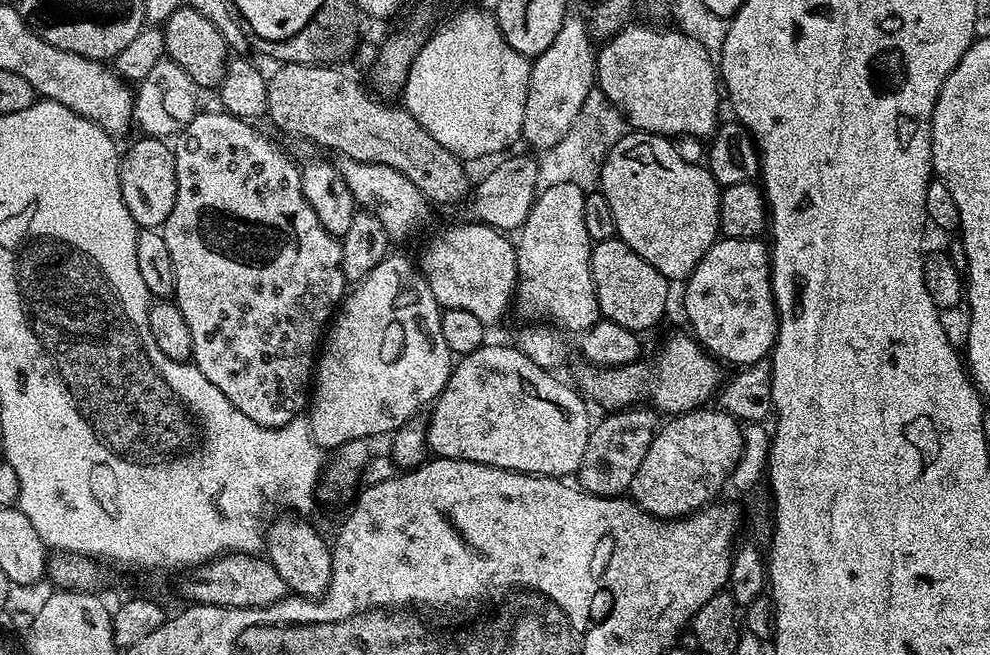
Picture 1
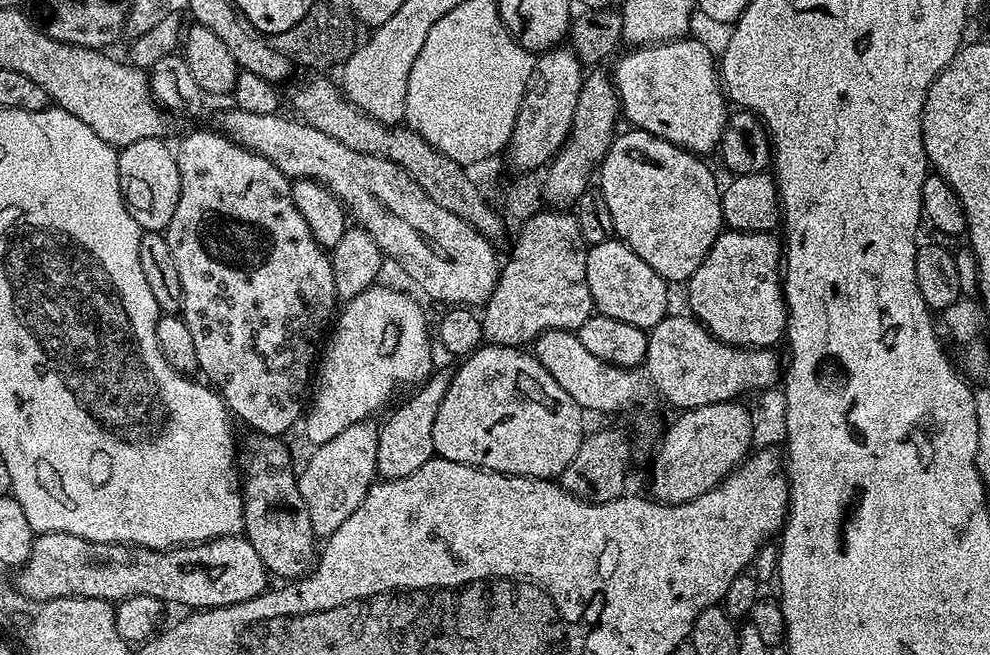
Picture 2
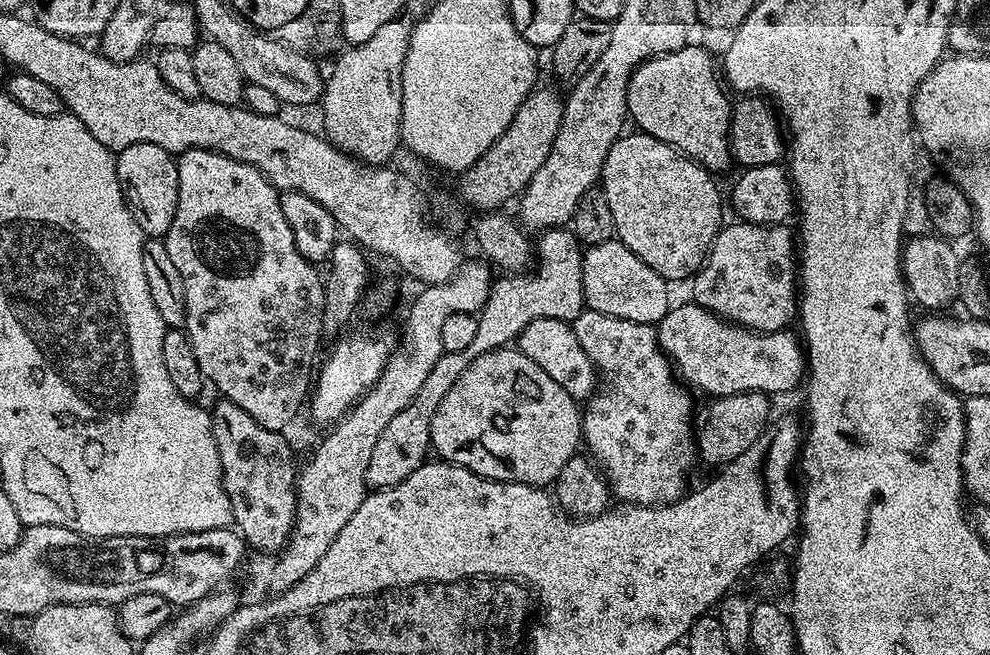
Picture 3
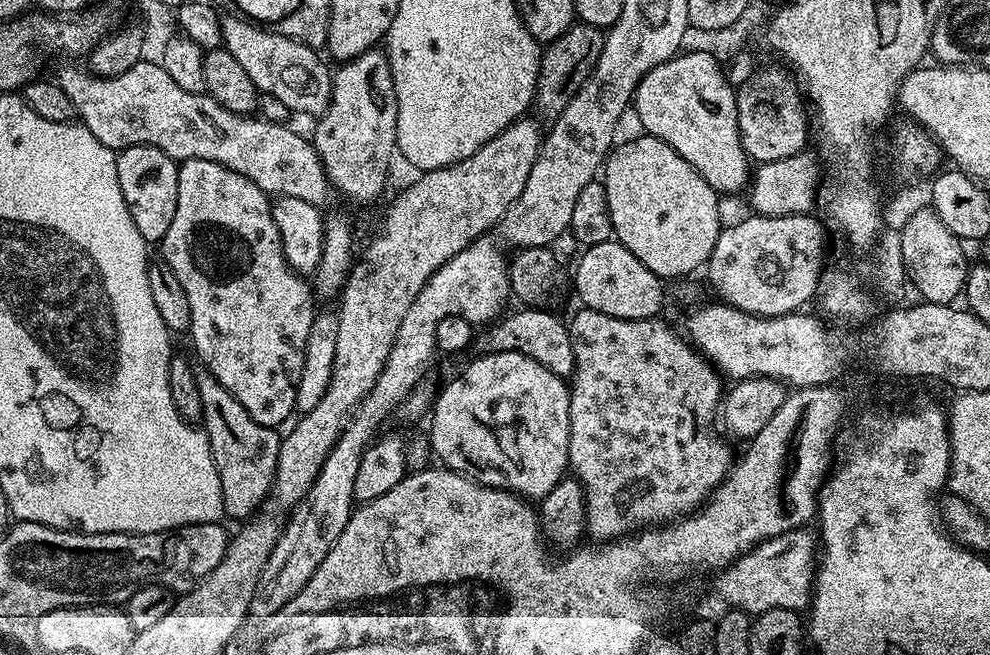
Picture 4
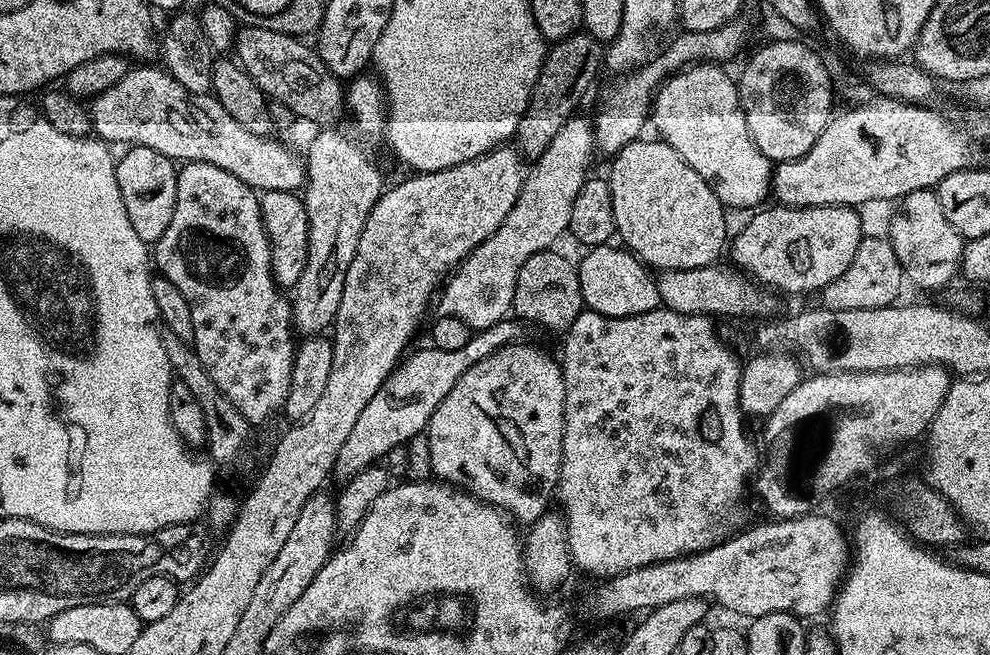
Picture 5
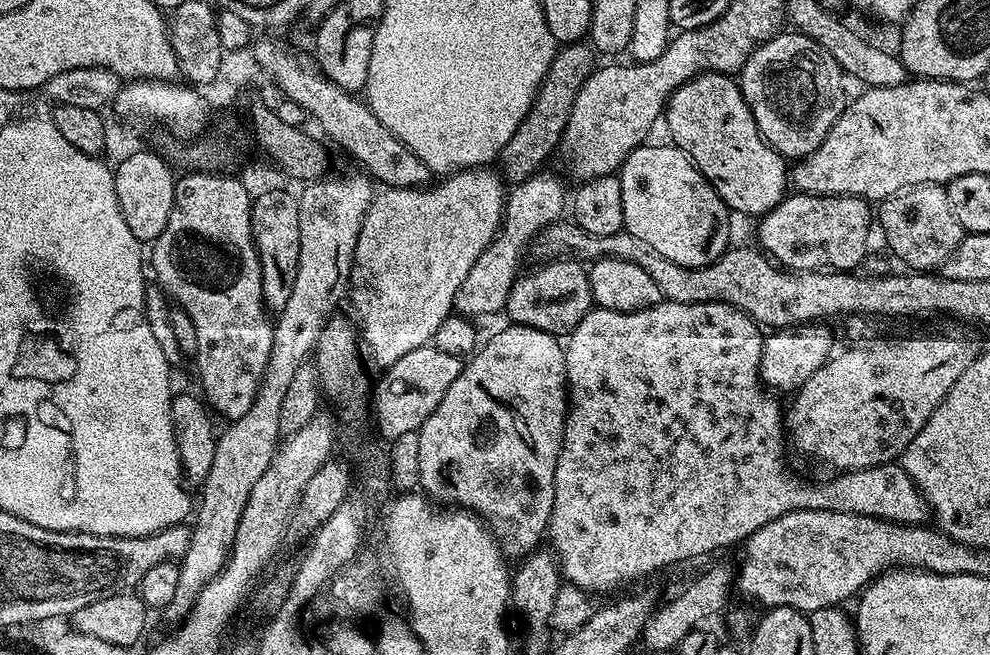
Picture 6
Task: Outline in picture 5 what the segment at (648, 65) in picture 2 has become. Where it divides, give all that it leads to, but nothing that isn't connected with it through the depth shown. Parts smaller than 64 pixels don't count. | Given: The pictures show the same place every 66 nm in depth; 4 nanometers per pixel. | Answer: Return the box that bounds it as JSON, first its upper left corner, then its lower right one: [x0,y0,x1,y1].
[650,62,774,210]

